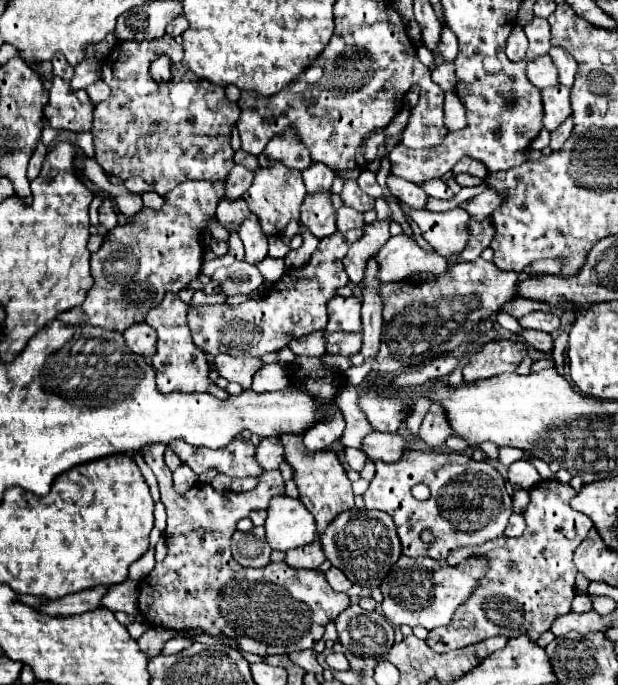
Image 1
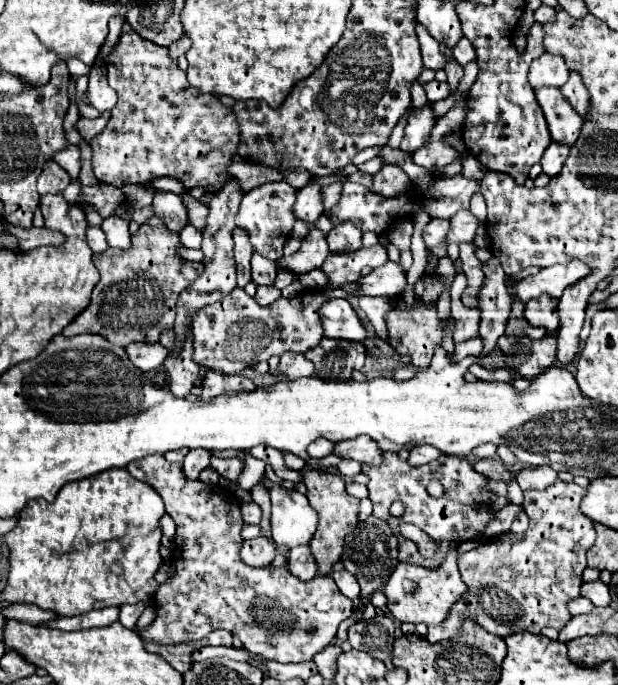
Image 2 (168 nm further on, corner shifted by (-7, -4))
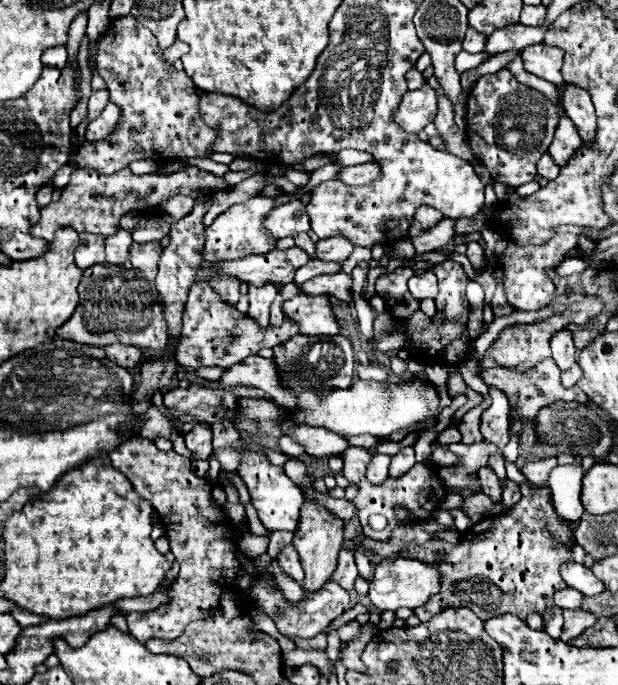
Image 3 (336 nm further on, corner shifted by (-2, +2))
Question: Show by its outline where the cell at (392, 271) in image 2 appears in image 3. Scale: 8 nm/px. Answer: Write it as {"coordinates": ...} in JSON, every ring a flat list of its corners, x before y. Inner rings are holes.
{"coordinates":[[336,272,336,274,322,274,316,276,304,284,298,284,300,292,308,294,308,296,336,296,338,300,348,302,352,298,352,276,344,274,344,272]]}

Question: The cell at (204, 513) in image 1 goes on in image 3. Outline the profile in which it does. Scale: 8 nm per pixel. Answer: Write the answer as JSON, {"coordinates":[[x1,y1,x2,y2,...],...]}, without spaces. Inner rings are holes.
{"coordinates":[[142,436,128,440,128,444,120,444,120,448,116,448,116,452,110,452,108,458,112,466,132,482,134,490,144,500,150,500,166,530,170,552,180,564,178,580,168,588,170,604,150,612,126,614,128,632,138,642,144,644,150,638,178,638,186,624,206,618,210,608,218,606,220,592,228,588,238,592,240,596,248,596,274,620,276,628,282,634,292,634,300,638,312,638,320,634,334,618,350,610,348,592,332,580,326,582,322,590,306,594,306,598,298,606,290,606,284,600,282,592,274,590,272,584,256,572,254,562,238,550,238,544,232,538,228,538,228,534,234,534,236,528,220,508,212,506,212,488,204,478,192,472,188,458,176,454,174,450,162,452,154,446,152,440,146,440]]}

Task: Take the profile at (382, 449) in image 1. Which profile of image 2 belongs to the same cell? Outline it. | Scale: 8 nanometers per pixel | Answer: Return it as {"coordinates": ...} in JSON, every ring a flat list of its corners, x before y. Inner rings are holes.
{"coordinates":[[359,436,347,442,339,442,335,446,335,454,339,454,341,458,351,458,357,460,361,464,373,464,379,466,383,462,383,452,377,446,377,442,373,442,373,438,369,436]]}

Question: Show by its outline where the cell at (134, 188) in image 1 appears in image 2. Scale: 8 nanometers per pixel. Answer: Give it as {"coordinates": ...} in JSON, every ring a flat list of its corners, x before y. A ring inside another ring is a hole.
{"coordinates":[[155,190,153,208,155,214,161,216,171,230,179,232,187,226,187,208,183,206,183,200,177,194,167,190]]}

